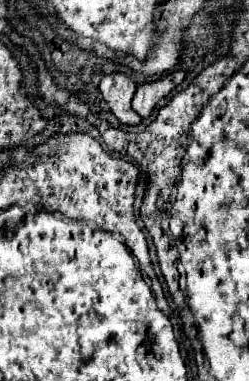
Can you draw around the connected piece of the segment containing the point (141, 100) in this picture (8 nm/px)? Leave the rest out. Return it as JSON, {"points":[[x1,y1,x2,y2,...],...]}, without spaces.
{"points":[[174,70,174,72,168,72,164,76,160,76,158,80,152,80,152,82,144,82,136,88,136,94,132,98,132,108,142,116,150,116,150,112,154,110,154,106,174,90,176,84,180,84,184,80,186,72,184,70]]}

